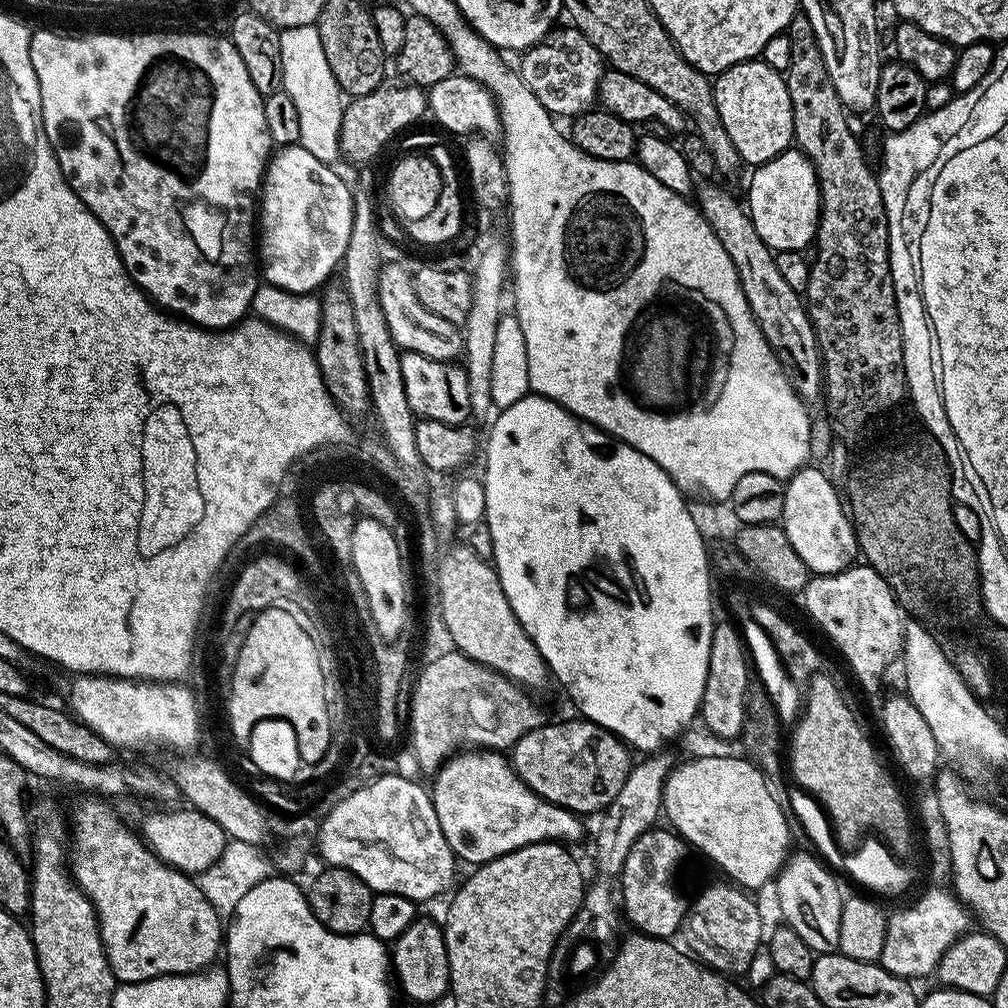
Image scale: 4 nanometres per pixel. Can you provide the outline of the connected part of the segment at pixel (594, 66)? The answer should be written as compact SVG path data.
M575 26L557 27L521 56L518 75L547 112L572 118L589 111L597 101L604 59L588 38Z

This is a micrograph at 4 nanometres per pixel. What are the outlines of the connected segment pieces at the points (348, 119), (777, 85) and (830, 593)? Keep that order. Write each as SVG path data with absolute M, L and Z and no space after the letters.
M399 82L380 84L370 94L347 101L340 127L340 155L352 164L364 164L372 160L403 128L408 128L420 115L425 115L428 97L425 89L416 84Z
M763 59L747 60L730 66L725 72L720 73L714 80L714 95L718 106L718 118L722 118L722 126L726 134L730 134L730 142L734 142L734 150L738 150L741 161L745 165L765 164L793 147L794 114L790 106L790 90L786 86L784 76L765 64Z
M860 562L829 576L813 575L803 590L802 599L813 622L848 659L853 674L866 687L878 687L884 671L895 660L897 663L904 646L905 617L890 586L867 563Z

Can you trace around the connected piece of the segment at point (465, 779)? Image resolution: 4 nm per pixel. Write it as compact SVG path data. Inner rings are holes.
M460 750L455 754L447 757L444 763L436 769L434 775L431 777L432 784L430 783L430 795L432 797L432 805L436 811L436 820L442 826L442 834L446 838L446 842L452 848L452 853L456 855L461 861L464 860L468 866L479 866L490 862L494 858L498 858L502 854L510 854L514 850L518 850L522 846L530 843L542 843L544 841L559 841L565 846L573 846L584 836L584 824L579 815L565 808L559 808L557 804L551 804L549 800L543 800L538 794L534 794L534 790L530 790L530 786L526 786L526 782L522 782L518 778L518 774L512 769L509 757L501 754L496 750Z

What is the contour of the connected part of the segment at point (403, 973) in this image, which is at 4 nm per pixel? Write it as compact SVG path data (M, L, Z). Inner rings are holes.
M417 918L390 944L390 968L395 983L416 1004L432 1004L450 992L450 958L446 954L443 927L432 920Z

